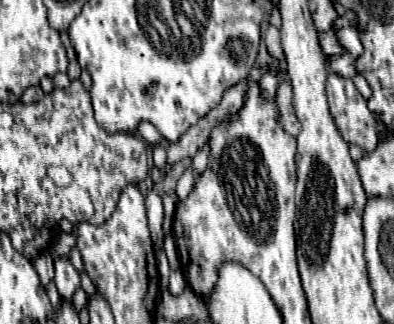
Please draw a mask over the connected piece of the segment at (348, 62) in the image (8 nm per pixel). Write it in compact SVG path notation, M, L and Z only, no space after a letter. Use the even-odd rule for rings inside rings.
M344 54L344 56L340 56L340 58L334 58L334 60L330 62L330 68L332 68L334 72L338 72L340 76L344 76L344 78L354 78L354 76L358 74L358 70L354 68L354 58L352 58L350 54Z

